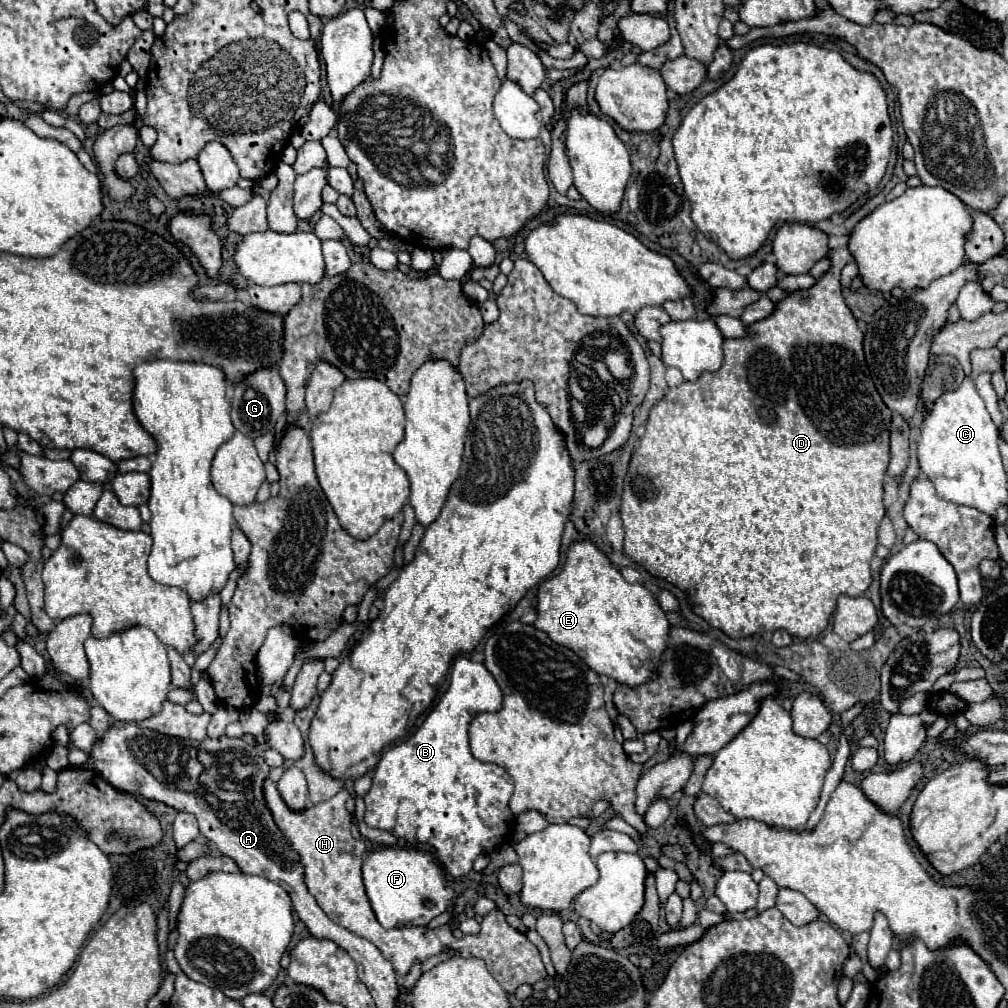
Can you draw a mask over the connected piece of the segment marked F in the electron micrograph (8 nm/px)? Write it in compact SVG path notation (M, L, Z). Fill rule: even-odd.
M380 848L366 856L364 866L364 886L370 898L372 910L384 928L398 926L426 926L432 918L446 912L454 902L454 890L446 886L442 870L434 864L432 856L414 848Z

